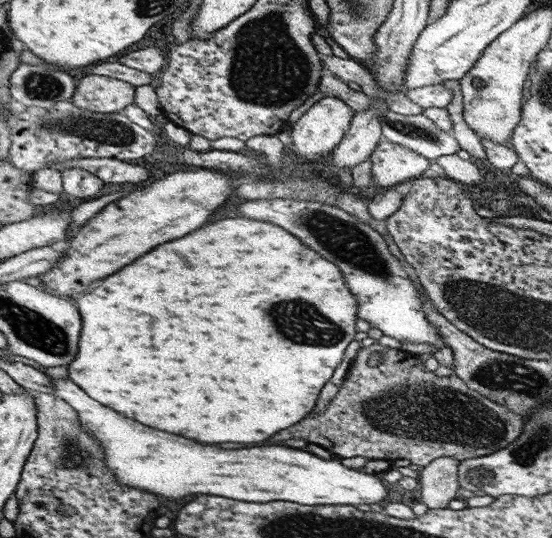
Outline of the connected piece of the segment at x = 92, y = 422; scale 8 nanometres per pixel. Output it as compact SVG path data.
M51 378L56 396L61 398L74 412L80 430L84 430L88 436L97 443L104 452L104 466L114 474L116 482L120 486L132 486L144 492L150 492L154 496L162 496L166 500L182 500L186 496L194 494L216 494L222 498L242 500L242 502L270 502L270 500L286 501L301 505L350 505L358 504L382 504L389 500L386 485L374 474L363 473L362 470L350 469L340 463L340 459L325 454L310 454L318 452L308 448L308 452L296 450L296 448L284 448L284 446L254 446L254 448L240 448L240 450L224 450L218 446L206 446L192 442L188 438L166 434L160 430L154 430L150 426L142 426L140 422L126 418L108 406L102 406L100 402L88 398L76 384L70 380Z

